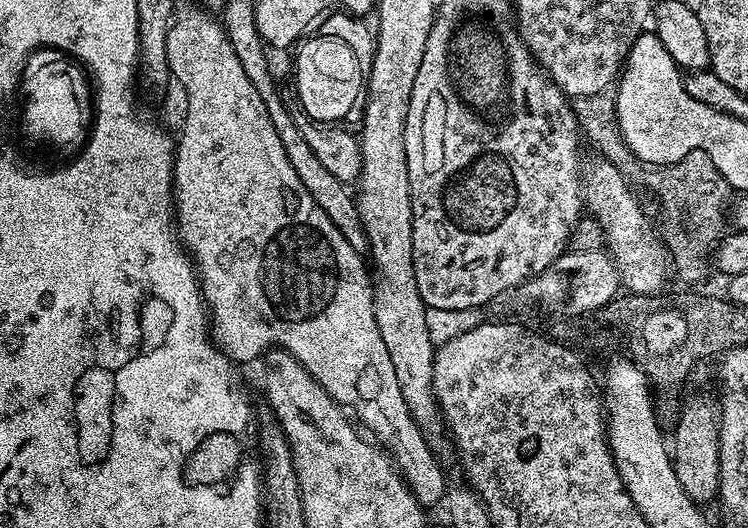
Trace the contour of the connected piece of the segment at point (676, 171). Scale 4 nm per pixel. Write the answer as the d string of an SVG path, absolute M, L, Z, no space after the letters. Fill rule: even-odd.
M690 150L678 162L655 167L649 172L646 186L661 204L657 235L668 250L675 277L684 282L698 282L707 274L705 266L711 263L711 254L723 239L726 230L723 222L726 222L732 200L732 186L714 166L709 152L704 150Z

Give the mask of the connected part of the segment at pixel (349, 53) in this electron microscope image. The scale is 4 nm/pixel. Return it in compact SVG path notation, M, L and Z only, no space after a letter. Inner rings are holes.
M328 14L323 17L322 23L324 25L321 26L320 29L317 30L313 36L311 34L305 35L303 39L299 41L298 47L300 49L296 52L296 96L298 99L299 107L303 108L304 112L307 113L312 120L321 120L324 124L335 124L337 122L344 122L344 119L347 118L348 115L351 114L352 111L357 111L358 105L362 100L362 93L366 88L366 64L360 61L360 52L365 52L365 54L371 53L374 48L374 32L371 27L368 28L363 24L363 19L357 18L352 14L339 14L340 16L334 16L335 14Z

